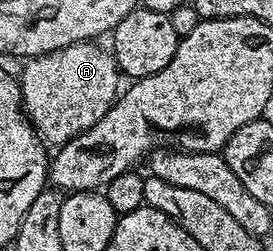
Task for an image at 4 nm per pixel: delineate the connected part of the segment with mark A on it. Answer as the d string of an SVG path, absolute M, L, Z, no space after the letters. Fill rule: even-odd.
M92 41L75 43L23 64L24 72L19 72L18 82L24 113L45 144L69 143L94 126L121 94L122 72L116 66L116 58L96 46L100 45Z

